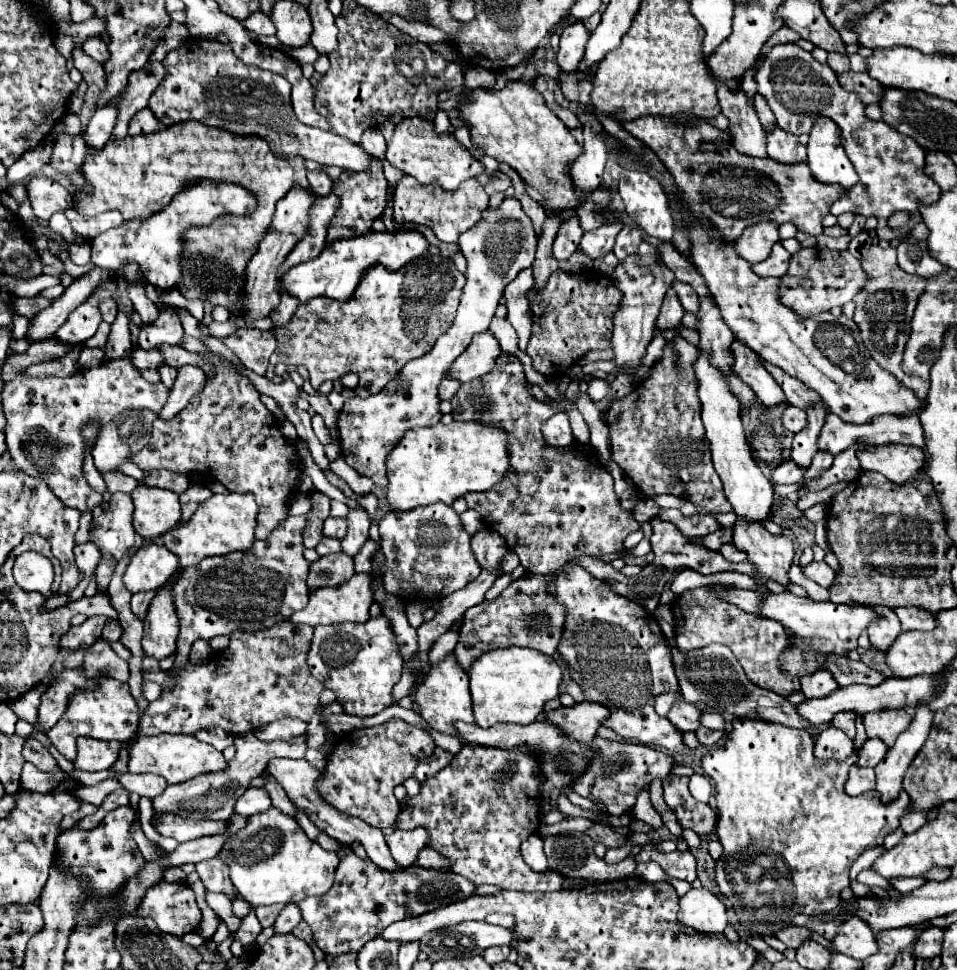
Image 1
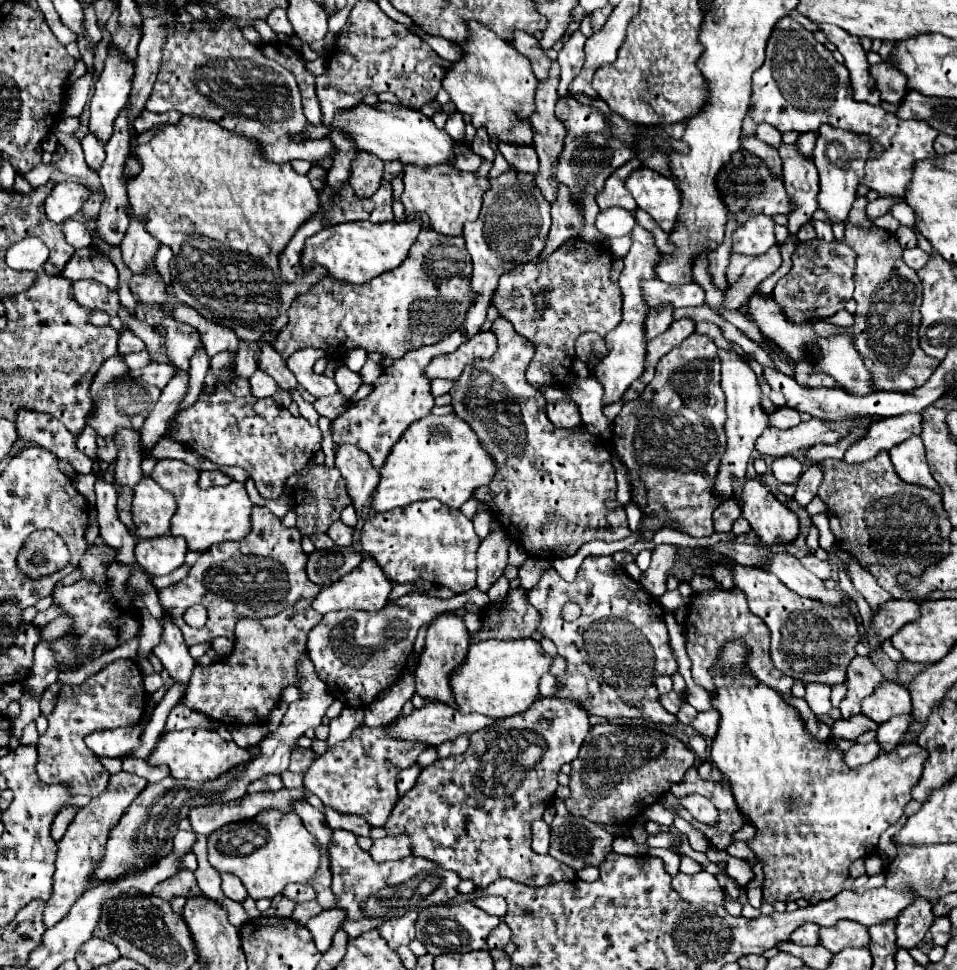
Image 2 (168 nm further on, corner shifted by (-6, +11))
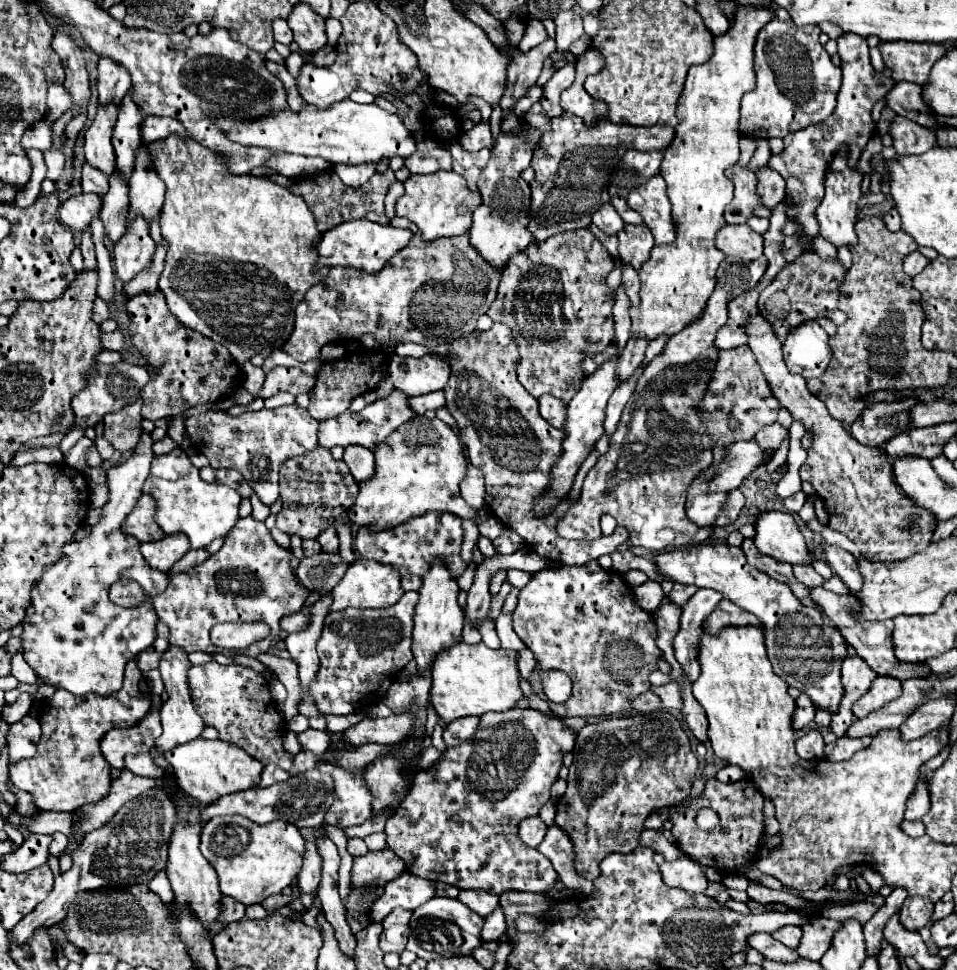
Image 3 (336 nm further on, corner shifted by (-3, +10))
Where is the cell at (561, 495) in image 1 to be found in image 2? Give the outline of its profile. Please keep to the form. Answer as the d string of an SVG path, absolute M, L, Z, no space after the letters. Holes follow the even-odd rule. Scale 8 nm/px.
M498 318L492 324L492 332L498 336L498 352L488 360L476 360L464 368L450 390L456 416L470 424L498 464L494 480L484 488L476 488L474 498L488 506L492 516L508 530L512 540L528 552L528 556L564 558L574 556L580 546L590 540L614 542L630 536L624 508L616 506L614 510L608 510L606 506L606 500L616 496L616 478L610 454L604 450L600 438L590 436L584 430L576 430L576 434L572 430L566 434L566 430L554 428L546 418L544 396L526 380L526 368L534 356L534 346L504 318Z

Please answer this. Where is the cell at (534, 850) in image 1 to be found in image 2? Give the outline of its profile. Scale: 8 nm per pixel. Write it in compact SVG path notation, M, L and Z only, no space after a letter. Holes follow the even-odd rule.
M536 820L532 824L532 850L536 854L548 854L550 846L550 826L544 820Z

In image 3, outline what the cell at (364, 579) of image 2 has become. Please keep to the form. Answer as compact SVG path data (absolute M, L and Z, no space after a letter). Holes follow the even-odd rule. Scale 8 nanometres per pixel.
M357 559L345 573L343 581L331 591L333 593L333 605L331 611L343 611L347 607L359 607L359 609L379 609L379 607L391 607L403 597L401 589L401 575L383 563L369 561L369 559Z

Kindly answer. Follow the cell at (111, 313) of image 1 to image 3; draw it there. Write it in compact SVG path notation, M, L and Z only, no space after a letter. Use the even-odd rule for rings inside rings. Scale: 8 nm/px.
M95 299L95 303L93 303L93 321L99 325L99 323L103 323L105 319L109 319L107 303L105 303L103 299Z

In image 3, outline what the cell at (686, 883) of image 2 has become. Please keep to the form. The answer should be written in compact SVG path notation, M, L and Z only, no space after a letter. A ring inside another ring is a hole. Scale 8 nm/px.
M689 859L665 861L659 865L661 877L669 887L681 887L691 893L703 893L707 889L705 869L701 865L693 865Z

